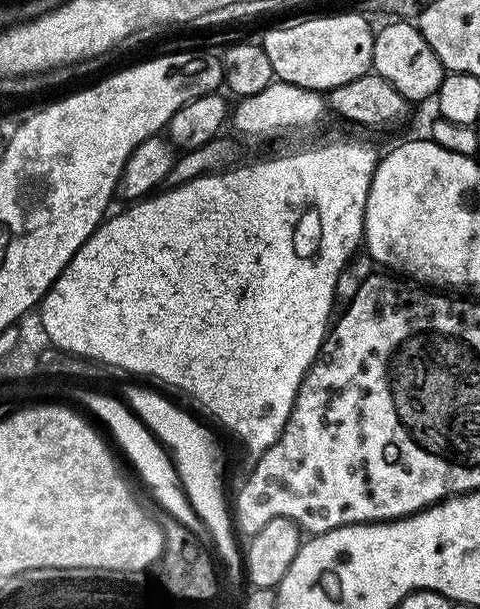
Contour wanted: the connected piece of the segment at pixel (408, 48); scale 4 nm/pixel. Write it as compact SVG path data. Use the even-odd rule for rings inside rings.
M392 19L381 29L375 30L372 38L372 69L386 83L390 83L409 103L435 98L446 72L444 65L434 55L430 43L420 34L419 28L408 19Z

